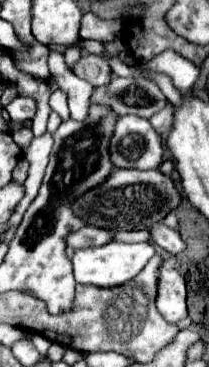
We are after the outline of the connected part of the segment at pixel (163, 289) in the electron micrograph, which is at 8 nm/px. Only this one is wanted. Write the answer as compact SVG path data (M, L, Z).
M161 267L159 271L157 311L167 323L173 323L173 325L177 325L181 319L187 317L185 279L175 269Z

